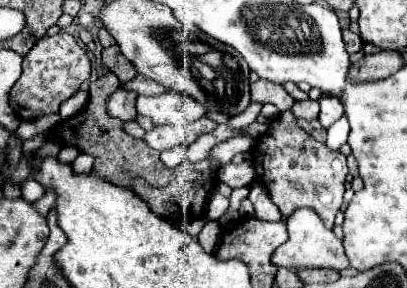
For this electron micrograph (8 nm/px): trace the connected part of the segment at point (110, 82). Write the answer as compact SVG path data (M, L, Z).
M108 72L106 76L92 82L90 84L90 100L88 100L86 108L82 112L78 112L76 116L58 122L58 126L54 128L54 138L62 146L76 148L80 154L90 154L94 158L92 174L96 174L98 178L102 178L110 184L124 186L124 188L132 190L132 184L128 180L132 176L132 178L146 180L150 186L166 186L170 182L172 170L168 170L162 164L160 152L150 152L154 148L150 148L144 140L130 136L124 130L124 122L118 118L112 118L106 112L106 102L118 88L120 88L120 80L112 72Z

